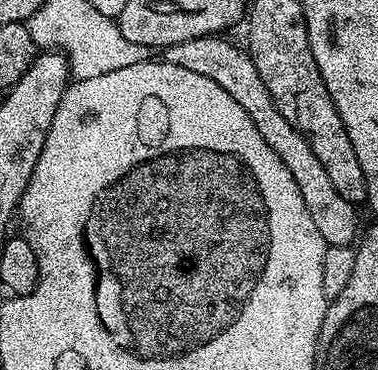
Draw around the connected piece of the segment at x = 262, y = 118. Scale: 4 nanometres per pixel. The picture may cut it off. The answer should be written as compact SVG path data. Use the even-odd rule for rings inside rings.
M208 34L195 40L183 40L179 44L171 44L164 47L163 60L167 64L187 68L190 72L199 72L199 76L208 76L211 80L215 80L215 84L219 84L219 88L223 88L223 92L227 92L227 96L233 97L241 105L243 112L247 112L247 116L251 116L251 121L259 131L259 136L263 136L263 140L267 140L267 144L271 144L271 152L275 152L275 156L279 156L279 160L283 160L283 164L287 164L287 172L291 172L291 176L295 176L295 184L299 187L299 193L303 195L303 204L307 204L307 212L311 212L311 220L315 223L319 236L323 236L325 245L353 246L359 234L359 226L357 230L358 207L352 202L343 200L343 196L339 196L339 192L331 184L327 171L323 168L323 163L316 158L315 152L311 152L311 144L307 144L307 140L303 140L300 132L289 123L287 116L283 116L283 112L279 112L279 108L275 108L275 104L271 100L271 92L267 92L267 84L263 84L263 76L259 76L259 68L255 68L248 49L241 47L240 50L235 43L228 42L225 38L228 37Z

